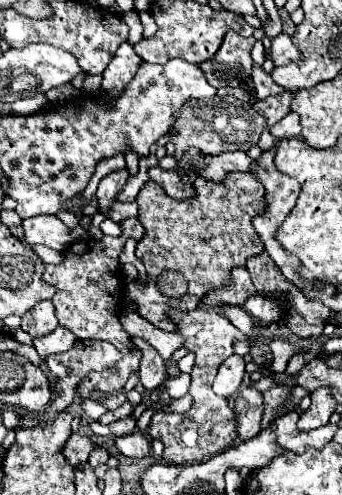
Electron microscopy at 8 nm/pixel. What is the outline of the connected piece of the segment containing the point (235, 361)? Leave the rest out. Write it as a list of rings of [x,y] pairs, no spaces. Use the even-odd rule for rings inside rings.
[[[229,356],[217,372],[217,378],[213,382],[213,392],[225,398],[235,394],[243,380],[243,374],[245,374],[245,358]]]

